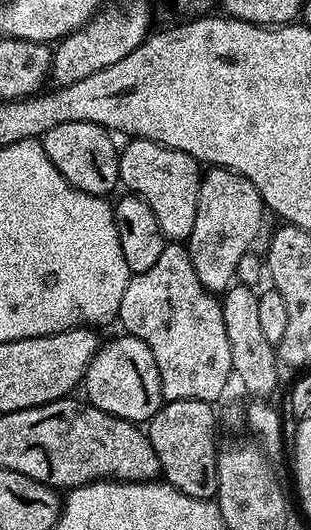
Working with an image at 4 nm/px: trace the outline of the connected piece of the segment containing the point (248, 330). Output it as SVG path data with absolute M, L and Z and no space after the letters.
M231 284L221 294L222 310L224 311L224 327L228 330L228 347L232 347L233 376L242 380L242 385L254 399L266 399L278 385L278 369L280 362L276 346L268 343L260 323L258 293L249 285Z

